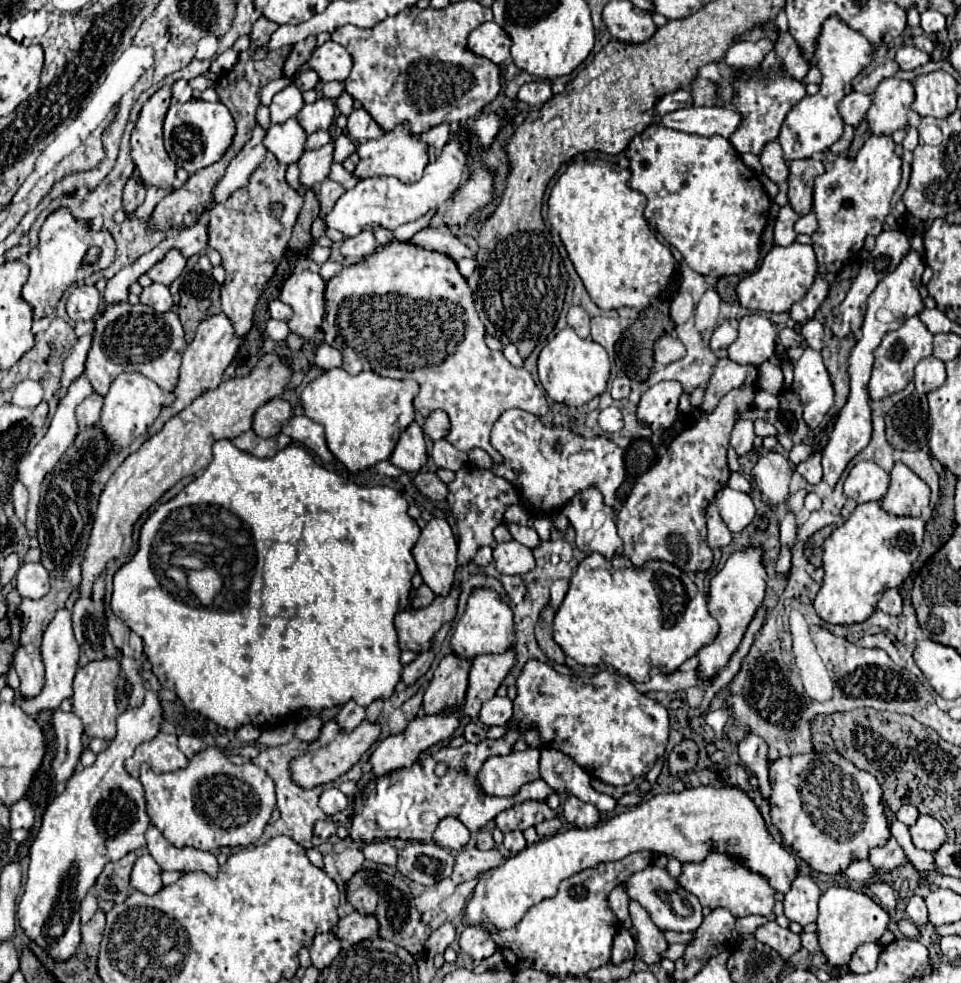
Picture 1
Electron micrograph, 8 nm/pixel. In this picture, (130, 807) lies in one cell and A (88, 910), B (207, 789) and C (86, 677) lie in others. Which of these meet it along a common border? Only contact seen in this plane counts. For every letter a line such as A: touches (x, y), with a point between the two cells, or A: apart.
A: touches (79, 907)
B: touches (145, 801)
C: touches (116, 720)

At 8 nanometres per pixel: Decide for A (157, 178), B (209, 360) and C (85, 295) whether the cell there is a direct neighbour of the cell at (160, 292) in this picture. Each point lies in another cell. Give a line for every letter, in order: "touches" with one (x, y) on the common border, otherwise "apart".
A: apart
B: apart
C: apart

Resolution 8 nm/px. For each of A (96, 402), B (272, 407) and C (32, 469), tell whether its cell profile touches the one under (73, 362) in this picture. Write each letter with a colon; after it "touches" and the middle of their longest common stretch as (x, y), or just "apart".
A: apart
B: apart
C: touches (69, 385)

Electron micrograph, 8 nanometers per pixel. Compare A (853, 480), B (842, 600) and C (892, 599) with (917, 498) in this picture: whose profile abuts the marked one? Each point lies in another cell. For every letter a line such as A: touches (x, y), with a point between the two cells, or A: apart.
A: touches (888, 487)
B: touches (896, 515)
C: apart

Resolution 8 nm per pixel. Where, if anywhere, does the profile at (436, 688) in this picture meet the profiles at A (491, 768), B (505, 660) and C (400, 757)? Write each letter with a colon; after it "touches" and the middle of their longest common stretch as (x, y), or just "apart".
A: apart
B: touches (466, 684)
C: touches (440, 713)

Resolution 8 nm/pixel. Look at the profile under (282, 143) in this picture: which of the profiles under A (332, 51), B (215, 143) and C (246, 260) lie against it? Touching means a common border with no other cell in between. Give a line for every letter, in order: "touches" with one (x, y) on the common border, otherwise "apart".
A: apart
B: apart
C: touches (276, 157)

